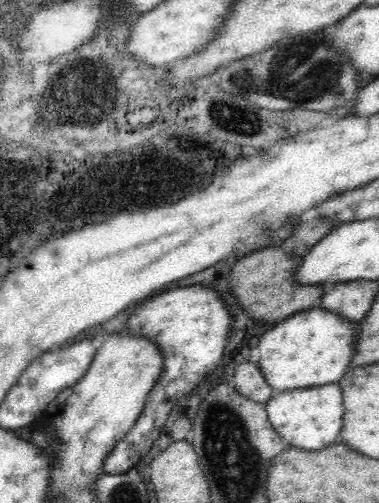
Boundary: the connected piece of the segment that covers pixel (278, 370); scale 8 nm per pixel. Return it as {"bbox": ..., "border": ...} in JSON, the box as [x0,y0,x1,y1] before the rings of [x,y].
{"bbox":[254,307,357,393],"border":[[[312,307],[296,312],[264,331],[264,335],[256,343],[254,358],[266,384],[274,393],[338,383],[347,372],[353,352],[356,351],[357,333],[357,323],[348,322],[333,311]]]}

